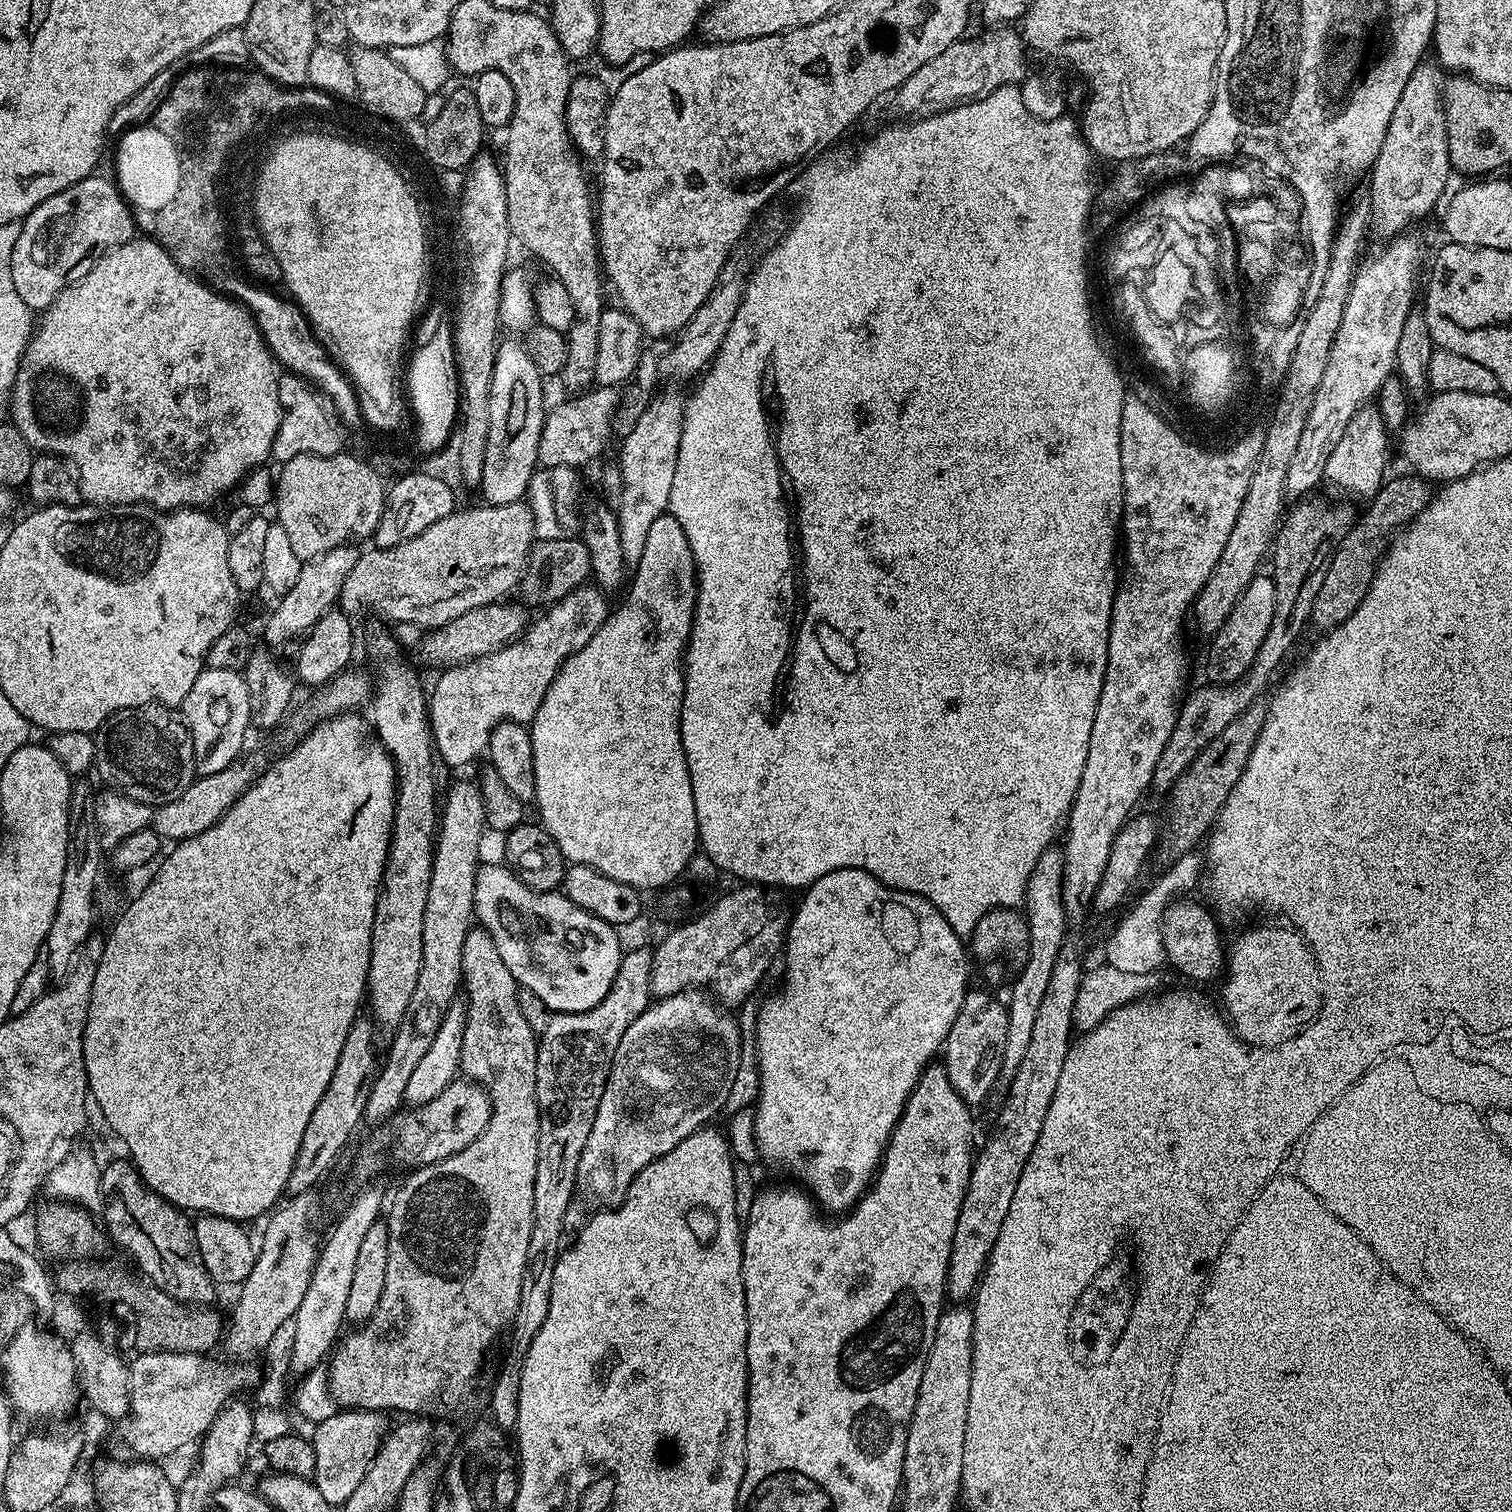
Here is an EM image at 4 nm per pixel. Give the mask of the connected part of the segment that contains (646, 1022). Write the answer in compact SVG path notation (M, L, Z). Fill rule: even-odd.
M689 988L685 991L665 996L649 1003L648 1009L634 1022L630 1022L630 1030L622 1034L622 1042L618 1042L618 1050L614 1050L614 1058L610 1066L610 1074L606 1086L602 1090L602 1098L598 1102L598 1114L594 1114L594 1126L590 1126L590 1138L586 1138L586 1146L582 1146L582 1158L578 1158L578 1174L576 1175L576 1187L581 1193L593 1196L605 1209L617 1208L623 1202L624 1195L632 1185L632 1180L650 1162L654 1162L662 1154L674 1150L682 1138L697 1132L699 1128L705 1127L708 1120L716 1111L720 1112L724 1107L726 1098L729 1097L730 1086L734 1083L734 1076L738 1073L740 1052L740 1030L739 1022L735 1015L730 1014L729 1009L713 998L707 991L699 988Z

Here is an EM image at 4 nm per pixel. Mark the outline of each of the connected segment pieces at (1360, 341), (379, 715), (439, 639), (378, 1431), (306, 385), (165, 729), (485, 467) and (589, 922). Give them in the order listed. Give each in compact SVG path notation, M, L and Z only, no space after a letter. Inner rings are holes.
M1401 234L1399 236L1391 237L1387 241L1388 244L1385 248L1380 248L1372 257L1365 259L1361 263L1360 267L1356 270L1356 277L1352 283L1352 289L1350 290L1350 298L1346 302L1346 310L1342 314L1342 322L1338 326L1338 334L1336 335L1336 341L1332 343L1332 349L1330 350L1330 362L1326 362L1326 374L1322 374L1322 382L1318 386L1316 391L1316 397L1312 403L1312 409L1310 414L1306 418L1306 430L1302 430L1302 439L1298 442L1298 450L1294 454L1294 459L1290 462L1290 471L1286 473L1286 489L1289 493L1292 492L1296 496L1300 496L1303 492L1308 492L1316 483L1324 480L1324 471L1326 470L1326 464L1330 459L1330 454L1334 451L1334 446L1338 445L1338 442L1342 440L1342 434L1346 431L1346 426L1350 425L1350 420L1354 418L1354 414L1359 411L1361 407L1367 405L1369 401L1377 395L1380 387L1386 382L1388 376L1393 375L1396 368L1396 355L1398 354L1398 340L1401 337L1402 326L1405 325L1405 321L1408 315L1414 310L1415 302L1418 300L1418 288L1416 292L1416 275L1420 272L1420 244L1414 237L1408 236L1412 234Z
M376 632L368 640L368 652L377 660L374 695L370 701L370 724L392 757L396 780L388 857L384 863L384 879L374 910L372 957L366 989L366 1004L372 1007L371 1019L381 1029L387 1030L395 1030L402 1022L402 1014L406 1014L406 1005L414 995L418 970L422 970L422 921L426 915L426 894L430 894L432 854L438 835L438 796L436 800L428 696L426 688L420 685L419 674L396 657L396 648L398 641L388 632Z
M497 602L466 610L466 614L458 614L458 618L446 622L442 627L431 629L418 644L421 662L429 664L435 670L443 670L505 648L521 636L530 623L529 609L523 603L508 603Z
M338 1410L332 1417L315 1425L316 1433L310 1436L314 1446L312 1476L326 1502L343 1506L350 1494L354 1494L358 1482L366 1478L366 1470L390 1431L390 1423L384 1416L387 1415L380 1410Z
M281 375L278 398L282 411L278 434L274 434L271 455L273 461L283 462L290 458L298 458L298 454L337 456L339 452L345 451L344 435L346 432L335 411L330 407L324 393L313 387L303 376Z
M158 703L118 710L96 729L94 768L97 773L100 771L109 789L138 802L159 806L174 802L197 779L192 735L183 719L172 712L175 711L171 707Z
M501 339L496 346L496 357L494 358L494 374L490 378L490 434L486 434L486 462L482 462L482 482L480 483L478 492L482 494L483 503L497 504L498 506L506 506L510 502L521 502L528 495L528 486L530 478L535 474L538 467L538 438L542 436L542 426L546 415L546 403L544 404L544 384L545 377L541 376L538 366L532 360L532 356L528 353L527 347L523 343L520 344L516 340Z
M503 863L486 864L476 869L474 916L479 927L494 938L517 985L538 994L553 1014L585 1012L598 1006L618 974L622 959L619 931L570 902L563 891L535 892Z

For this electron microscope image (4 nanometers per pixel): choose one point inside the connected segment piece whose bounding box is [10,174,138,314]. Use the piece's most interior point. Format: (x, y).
(61, 240)

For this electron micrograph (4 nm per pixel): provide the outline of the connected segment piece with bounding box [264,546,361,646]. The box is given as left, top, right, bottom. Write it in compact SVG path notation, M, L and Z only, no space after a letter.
M341 546L334 550L326 550L326 554L316 556L312 560L303 561L300 565L298 582L294 582L291 590L286 590L279 597L276 609L268 616L264 624L264 640L268 644L281 646L287 640L300 638L307 634L318 622L322 614L331 611L340 599L342 582L346 582L346 574L354 570L354 562L358 562L361 549L356 546Z

